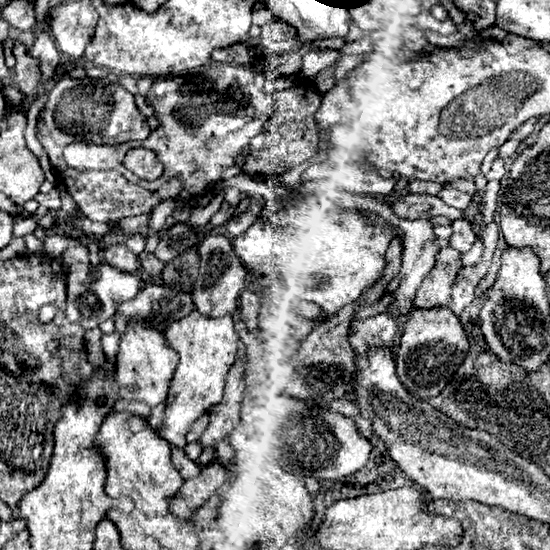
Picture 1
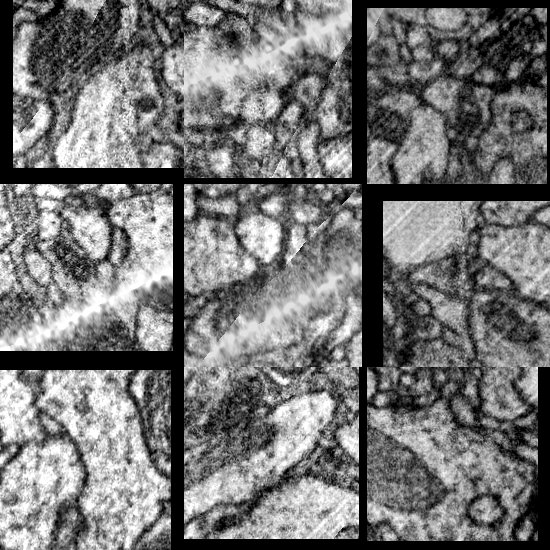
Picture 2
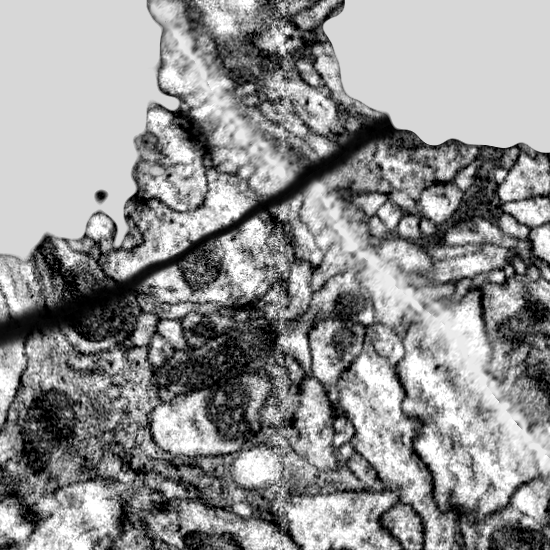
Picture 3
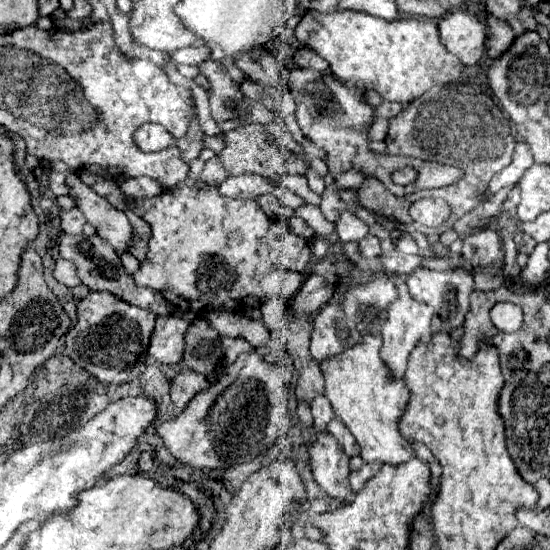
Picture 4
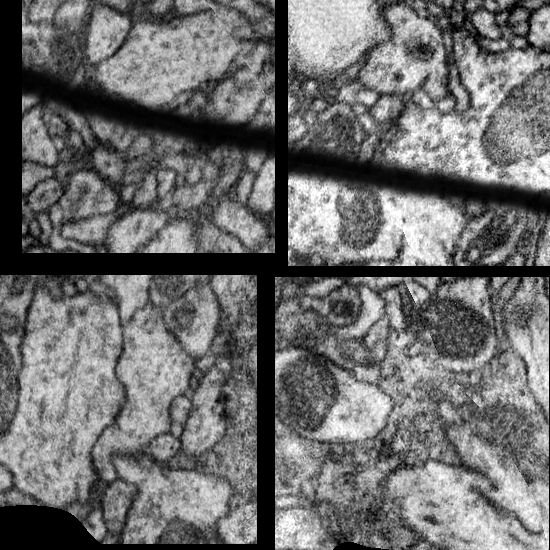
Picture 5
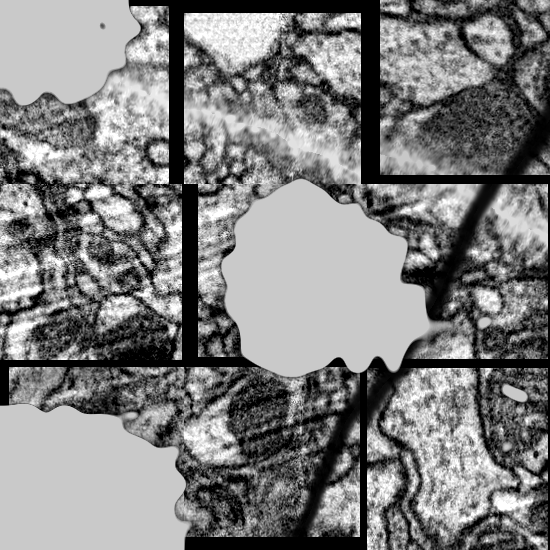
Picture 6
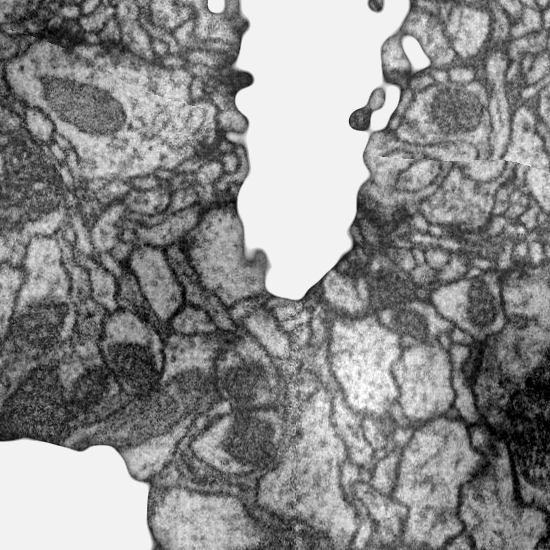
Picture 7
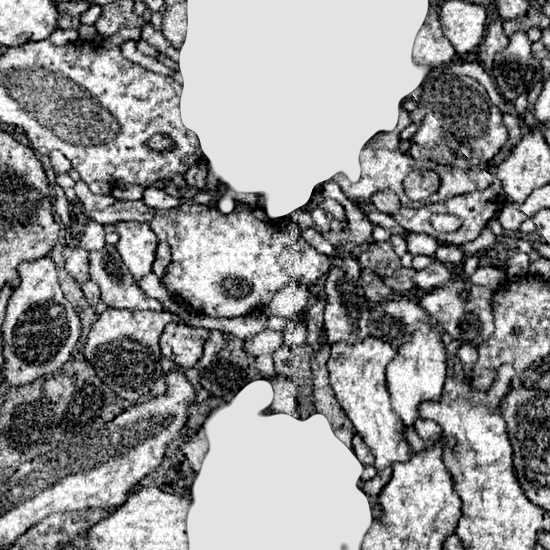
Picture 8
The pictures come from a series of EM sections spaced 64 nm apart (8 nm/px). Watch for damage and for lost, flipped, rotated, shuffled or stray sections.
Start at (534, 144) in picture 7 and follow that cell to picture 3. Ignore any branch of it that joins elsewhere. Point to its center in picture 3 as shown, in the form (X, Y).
(534, 176)

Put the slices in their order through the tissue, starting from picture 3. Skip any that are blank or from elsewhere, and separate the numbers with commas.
3, 5, 6, 4, 2, 8, 1, 7

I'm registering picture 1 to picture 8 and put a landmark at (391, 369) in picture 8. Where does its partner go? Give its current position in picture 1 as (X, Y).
(172, 351)

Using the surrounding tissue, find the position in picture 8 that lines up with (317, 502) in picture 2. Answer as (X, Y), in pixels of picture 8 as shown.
(157, 513)

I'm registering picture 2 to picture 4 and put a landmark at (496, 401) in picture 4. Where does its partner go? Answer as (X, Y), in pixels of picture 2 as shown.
(135, 386)

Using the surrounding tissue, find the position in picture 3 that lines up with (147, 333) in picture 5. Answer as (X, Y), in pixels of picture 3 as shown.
(377, 351)

